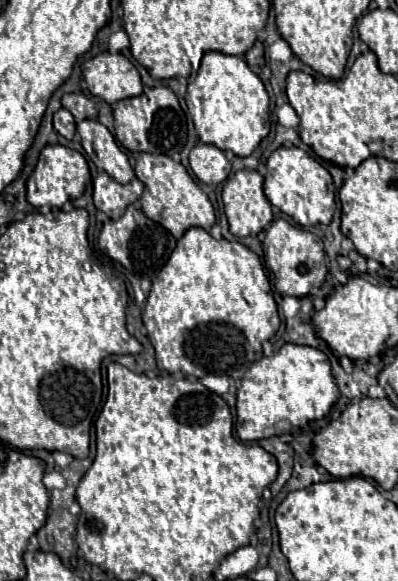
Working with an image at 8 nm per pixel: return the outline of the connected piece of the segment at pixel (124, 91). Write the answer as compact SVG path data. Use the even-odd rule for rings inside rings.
M100 53L82 65L88 91L106 103L116 103L142 93L138 69L120 53Z

